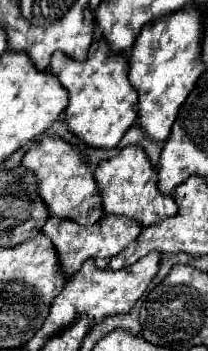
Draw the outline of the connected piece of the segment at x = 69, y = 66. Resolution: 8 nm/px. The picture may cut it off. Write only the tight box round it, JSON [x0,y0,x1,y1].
[51,39,137,149]

